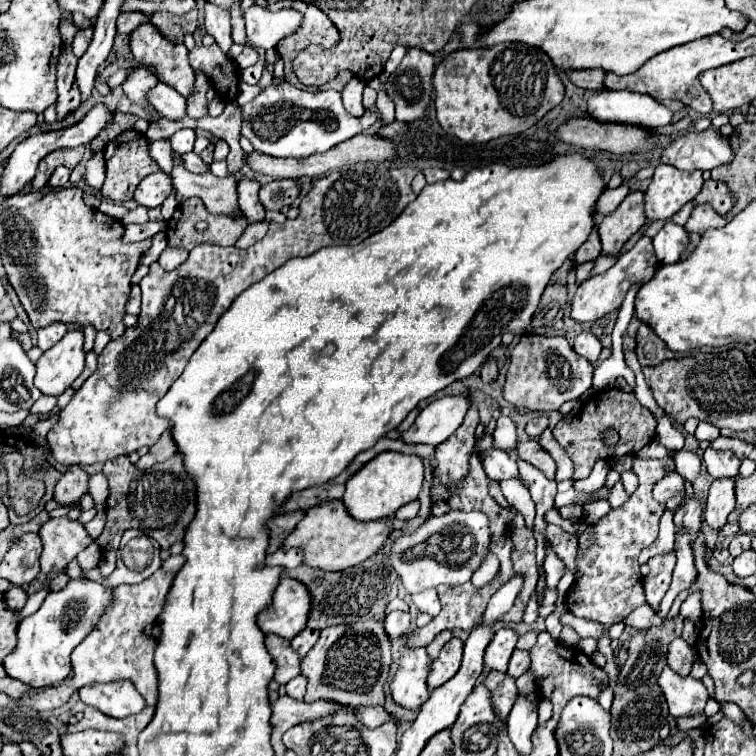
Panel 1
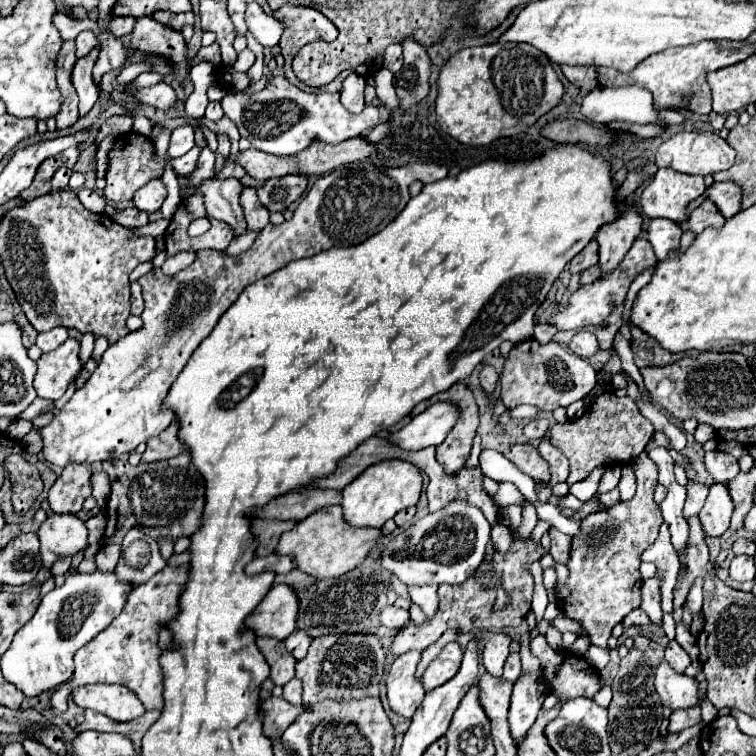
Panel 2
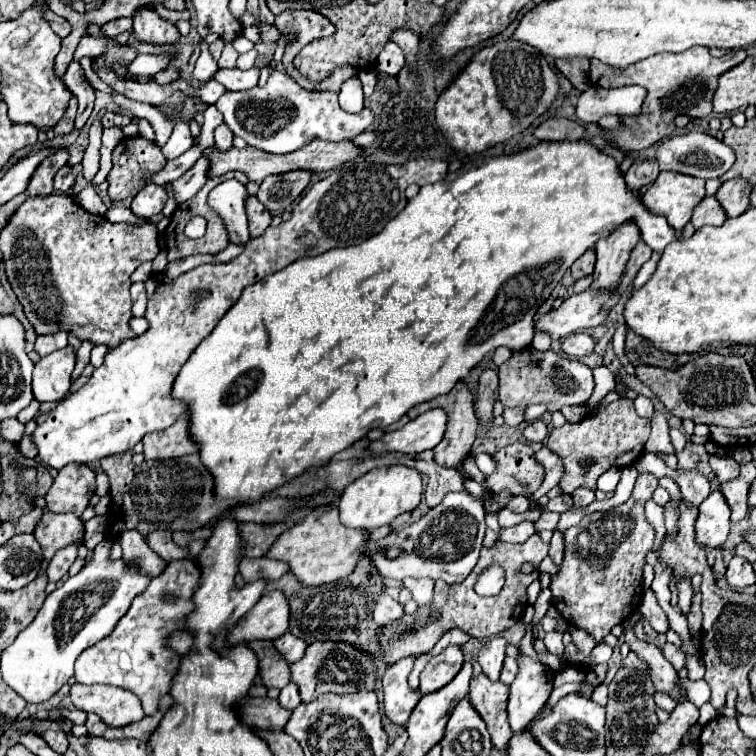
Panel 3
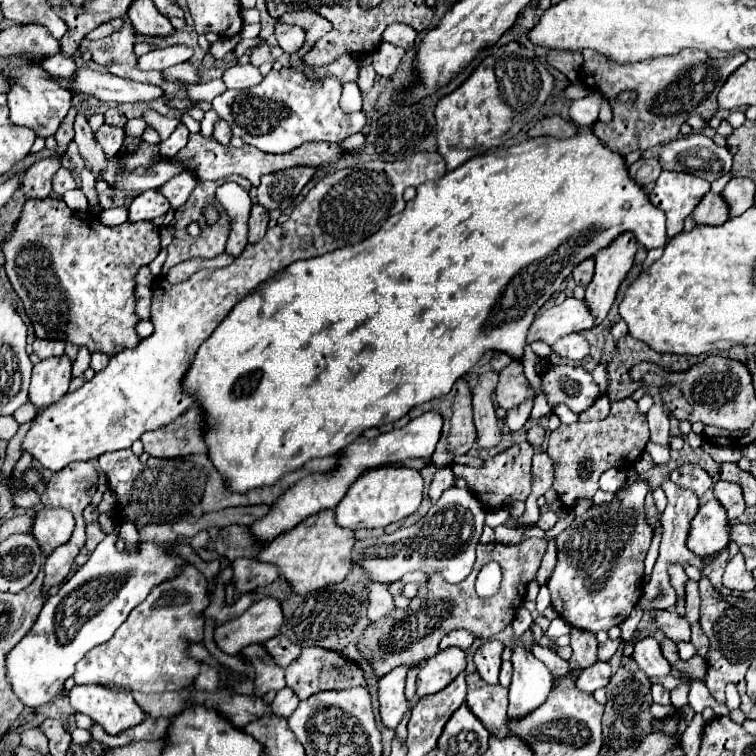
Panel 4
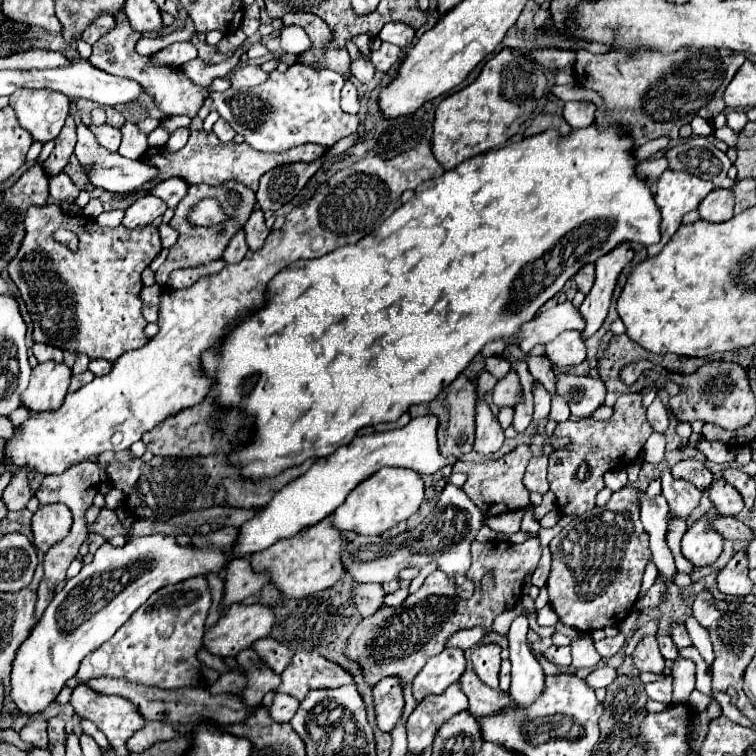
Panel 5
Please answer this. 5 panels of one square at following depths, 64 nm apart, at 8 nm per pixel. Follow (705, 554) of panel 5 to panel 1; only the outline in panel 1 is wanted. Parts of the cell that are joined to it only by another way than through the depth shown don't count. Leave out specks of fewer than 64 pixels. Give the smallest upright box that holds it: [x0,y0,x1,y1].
[704,478,734,530]

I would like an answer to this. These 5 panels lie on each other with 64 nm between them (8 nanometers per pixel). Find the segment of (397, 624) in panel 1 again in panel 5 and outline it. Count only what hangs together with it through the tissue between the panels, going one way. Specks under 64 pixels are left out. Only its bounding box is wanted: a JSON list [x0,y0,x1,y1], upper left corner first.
[352,584,384,616]

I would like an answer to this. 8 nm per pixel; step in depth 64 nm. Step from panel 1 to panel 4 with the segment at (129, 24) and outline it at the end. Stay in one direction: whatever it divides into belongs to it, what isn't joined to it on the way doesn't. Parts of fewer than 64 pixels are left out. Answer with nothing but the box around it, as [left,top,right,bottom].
[86,18,124,40]

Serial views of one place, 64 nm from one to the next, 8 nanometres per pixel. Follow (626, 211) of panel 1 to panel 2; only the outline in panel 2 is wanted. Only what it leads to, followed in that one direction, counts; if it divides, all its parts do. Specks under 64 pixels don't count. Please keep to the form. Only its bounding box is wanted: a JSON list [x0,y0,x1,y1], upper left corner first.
[598,204,642,276]

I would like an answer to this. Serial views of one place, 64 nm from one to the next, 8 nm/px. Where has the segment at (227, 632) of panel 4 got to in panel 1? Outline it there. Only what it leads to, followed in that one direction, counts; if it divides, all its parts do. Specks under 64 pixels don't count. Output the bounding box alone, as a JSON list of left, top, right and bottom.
[256,578,308,640]

